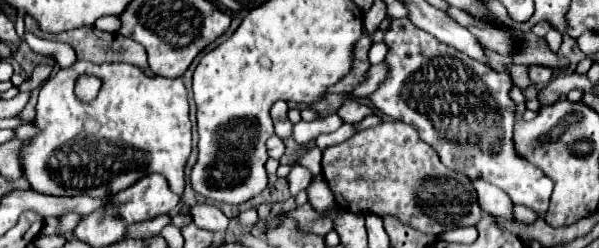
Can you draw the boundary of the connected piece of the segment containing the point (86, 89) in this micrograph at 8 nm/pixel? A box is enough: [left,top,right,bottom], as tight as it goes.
[75,76,102,102]

